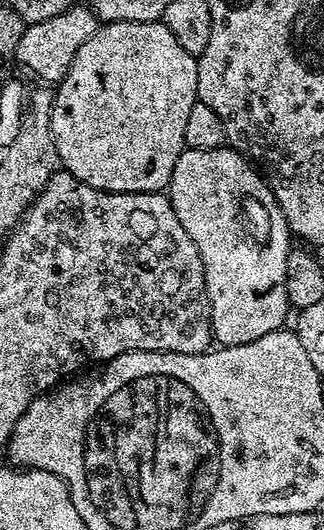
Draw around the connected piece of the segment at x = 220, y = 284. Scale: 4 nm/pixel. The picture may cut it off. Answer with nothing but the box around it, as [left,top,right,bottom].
[167,146,291,348]

